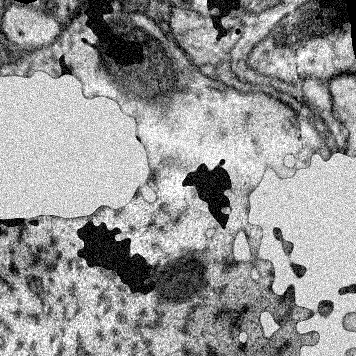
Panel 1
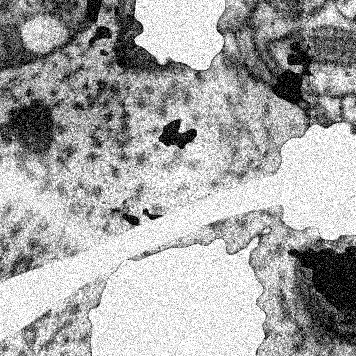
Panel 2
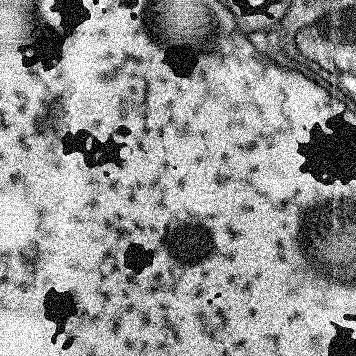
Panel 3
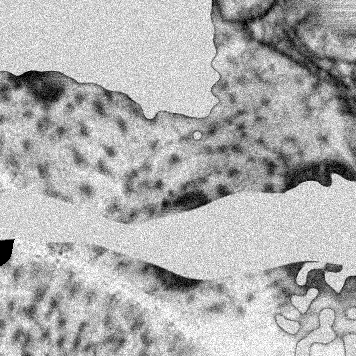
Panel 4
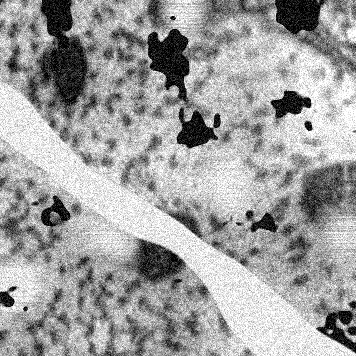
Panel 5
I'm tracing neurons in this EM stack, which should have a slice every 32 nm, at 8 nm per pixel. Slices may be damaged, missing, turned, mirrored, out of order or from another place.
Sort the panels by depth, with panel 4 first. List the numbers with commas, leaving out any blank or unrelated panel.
4, 5, 2, 3, 1

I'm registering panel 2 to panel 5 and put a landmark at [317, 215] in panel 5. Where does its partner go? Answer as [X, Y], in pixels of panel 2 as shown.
[308, 301]

